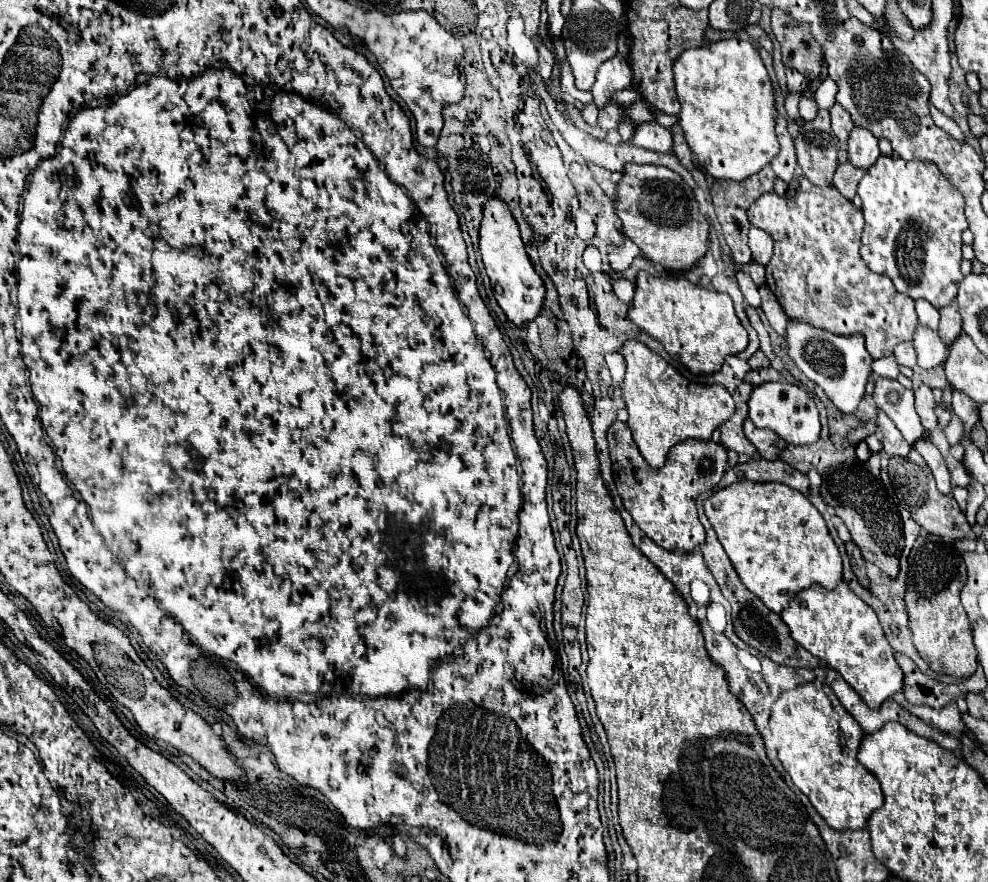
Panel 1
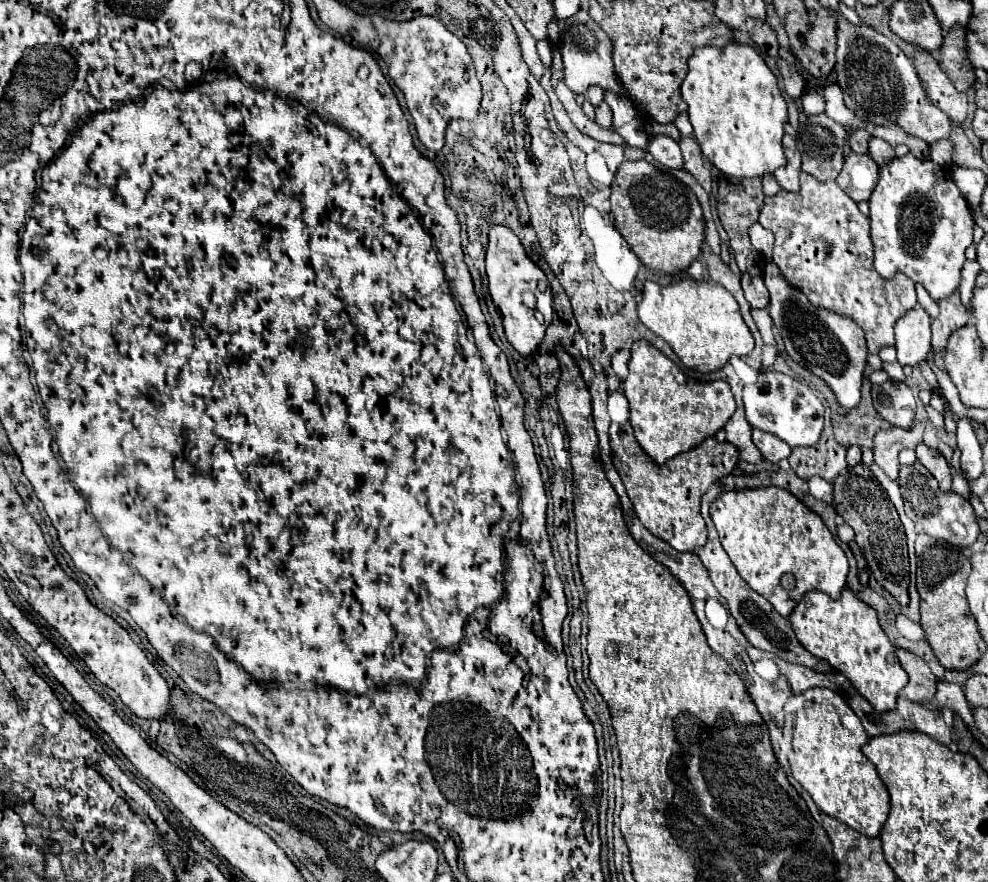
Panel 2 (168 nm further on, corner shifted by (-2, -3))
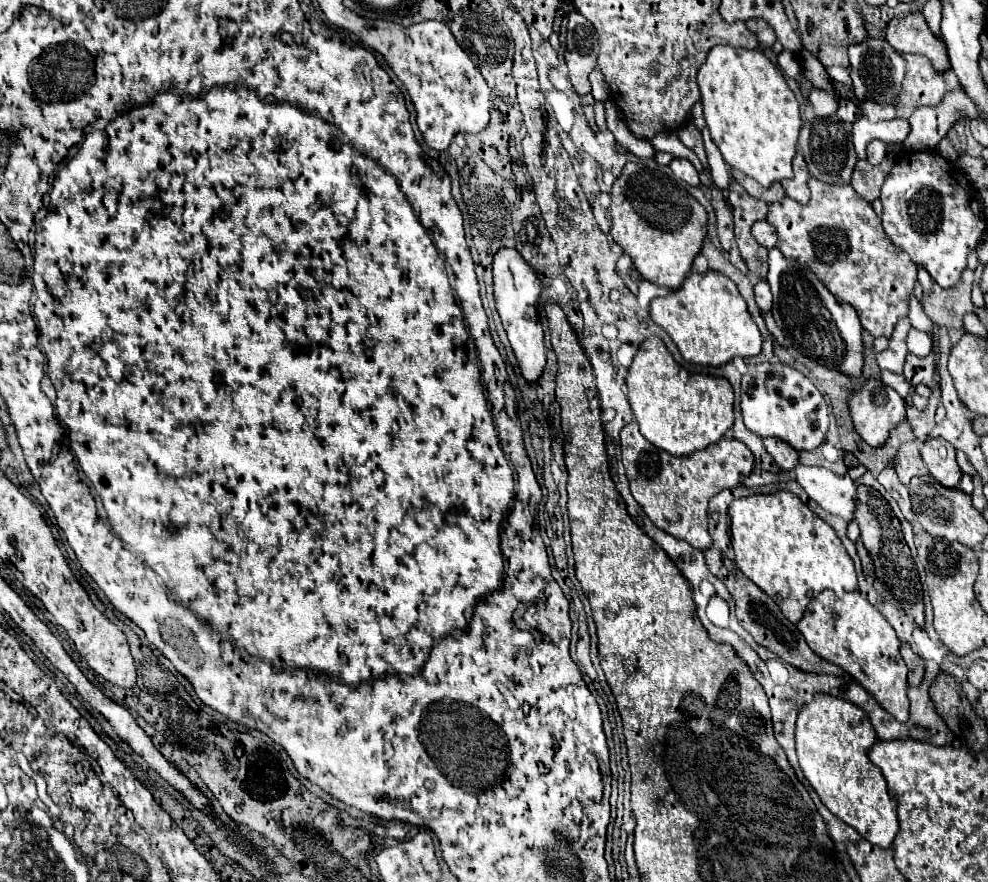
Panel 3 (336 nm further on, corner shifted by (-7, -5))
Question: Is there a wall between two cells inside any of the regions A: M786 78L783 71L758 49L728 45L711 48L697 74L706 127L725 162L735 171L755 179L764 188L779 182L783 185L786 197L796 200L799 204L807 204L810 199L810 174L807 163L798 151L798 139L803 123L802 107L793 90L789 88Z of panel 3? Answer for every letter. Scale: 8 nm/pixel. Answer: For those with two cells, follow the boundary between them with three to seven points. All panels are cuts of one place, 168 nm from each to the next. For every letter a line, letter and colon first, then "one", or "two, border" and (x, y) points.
A: two, border (798, 151), (791, 160), (793, 174), (789, 178), (783, 179), (780, 183)

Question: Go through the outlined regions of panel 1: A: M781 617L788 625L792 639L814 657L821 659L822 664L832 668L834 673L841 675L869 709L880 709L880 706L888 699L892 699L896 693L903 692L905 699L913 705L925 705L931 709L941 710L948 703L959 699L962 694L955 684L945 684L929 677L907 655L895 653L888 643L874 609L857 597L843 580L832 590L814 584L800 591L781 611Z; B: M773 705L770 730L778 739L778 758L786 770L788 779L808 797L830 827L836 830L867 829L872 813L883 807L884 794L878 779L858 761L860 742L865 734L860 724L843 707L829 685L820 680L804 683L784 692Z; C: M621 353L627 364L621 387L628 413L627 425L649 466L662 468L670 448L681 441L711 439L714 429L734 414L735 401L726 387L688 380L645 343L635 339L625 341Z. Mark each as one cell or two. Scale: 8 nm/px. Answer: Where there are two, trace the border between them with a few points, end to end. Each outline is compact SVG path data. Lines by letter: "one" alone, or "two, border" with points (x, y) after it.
A: two, border (895, 653), (895, 660), (903, 673), (902, 691)
B: one
C: one

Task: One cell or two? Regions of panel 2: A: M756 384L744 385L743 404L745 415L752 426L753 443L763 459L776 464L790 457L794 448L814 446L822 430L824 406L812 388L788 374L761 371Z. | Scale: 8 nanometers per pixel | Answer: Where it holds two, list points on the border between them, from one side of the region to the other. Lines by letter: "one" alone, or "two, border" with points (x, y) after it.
A: two, border (753, 429), (762, 429), (773, 433), (793, 448)

